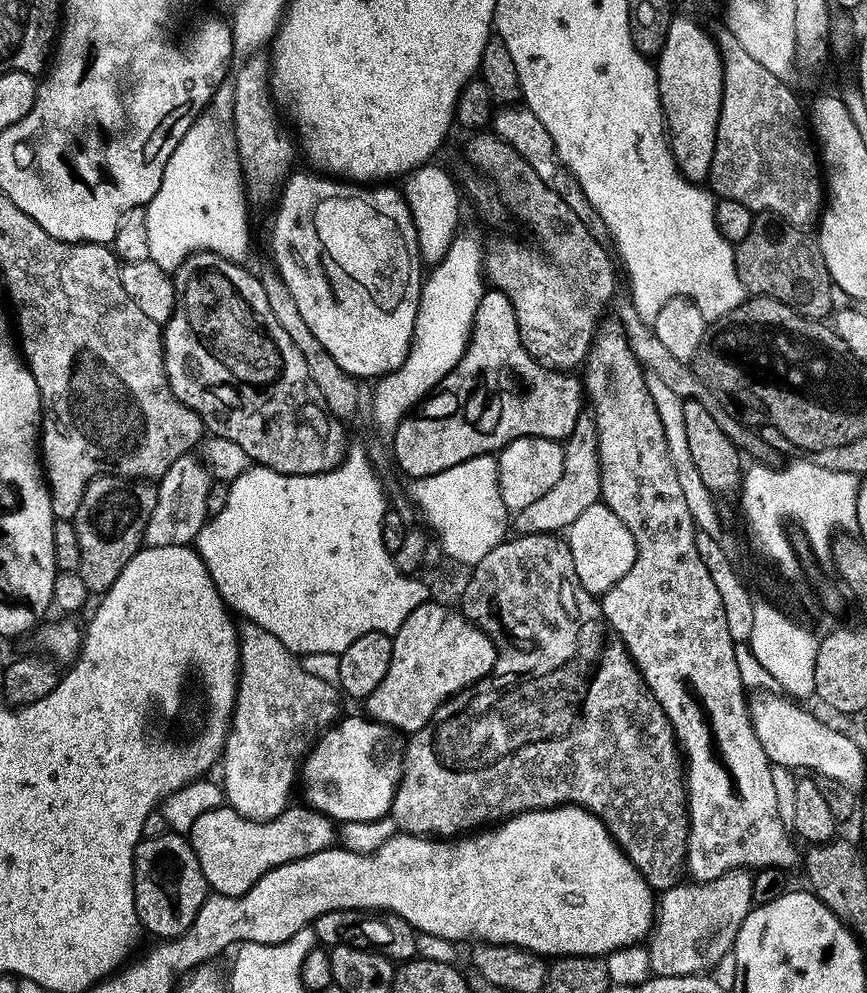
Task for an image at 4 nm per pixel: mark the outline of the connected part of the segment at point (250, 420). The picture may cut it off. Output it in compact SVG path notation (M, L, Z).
M193 252L180 263L174 273L176 282L176 306L174 314L163 325L164 333L164 369L168 375L168 385L182 403L198 418L202 418L205 429L212 436L221 436L237 446L246 450L249 461L255 462L259 467L269 468L287 476L317 476L323 472L334 470L343 462L350 447L348 436L344 433L341 417L335 416L326 406L326 398L322 398L322 390L314 386L314 378L310 378L310 366L306 366L306 358L302 358L302 350L294 346L290 334L282 330L278 318L274 318L274 310L270 310L270 302L266 299L266 290L262 290L262 282L254 271L247 272L243 263L227 260L213 252Z

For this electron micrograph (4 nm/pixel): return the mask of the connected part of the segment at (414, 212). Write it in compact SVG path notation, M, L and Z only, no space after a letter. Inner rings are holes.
M429 162L419 168L415 168L414 171L408 173L406 179L403 181L403 184L404 183L405 184L402 185L404 200L407 202L408 209L410 210L410 214L412 215L412 221L414 222L414 230L418 234L418 242L420 243L420 258L421 258L421 261L423 261L423 263L428 266L434 266L437 262L439 262L439 260L441 260L442 258L446 258L446 254L450 250L452 241L456 239L458 235L458 229L456 229L456 227L458 227L460 224L460 194L462 198L461 189L460 189L460 192L458 189L456 189L456 184L454 181L452 181L451 174L448 173L447 170L444 168L435 168L434 165L435 163Z

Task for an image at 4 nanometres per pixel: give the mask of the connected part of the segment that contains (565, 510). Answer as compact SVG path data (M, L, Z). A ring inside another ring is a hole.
M581 418L574 430L563 441L564 457L562 458L562 478L538 498L538 502L530 502L530 506L519 509L514 516L514 528L517 533L529 536L546 532L563 533L586 510L586 506L594 506L600 500L600 455L598 454L598 434L596 422L591 418Z

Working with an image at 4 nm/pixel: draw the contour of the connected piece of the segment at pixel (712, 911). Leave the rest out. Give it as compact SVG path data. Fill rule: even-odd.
M735 868L713 880L681 882L672 888L663 889L652 930L646 941L653 973L658 976L699 976L712 970L708 968L714 967L723 956L727 957L736 942L742 922L746 922L746 914L750 914L754 907L752 877L753 873L749 869Z

